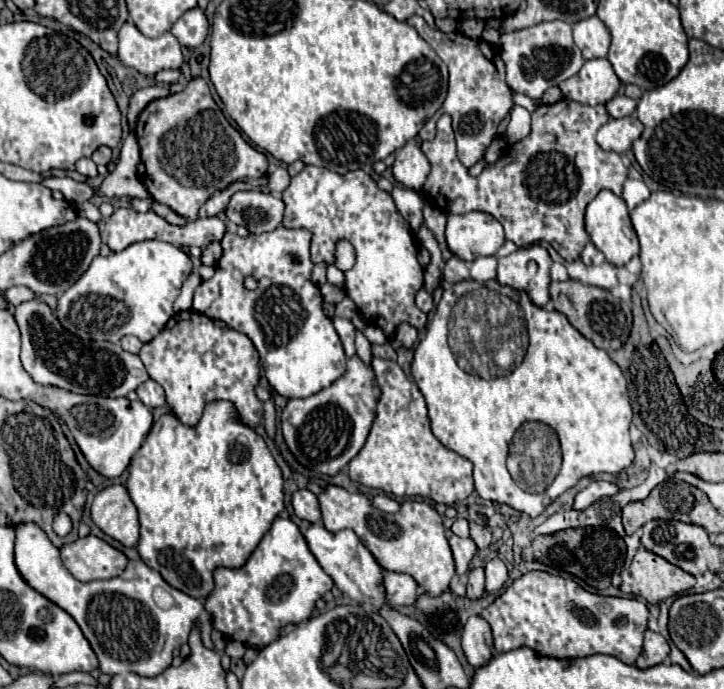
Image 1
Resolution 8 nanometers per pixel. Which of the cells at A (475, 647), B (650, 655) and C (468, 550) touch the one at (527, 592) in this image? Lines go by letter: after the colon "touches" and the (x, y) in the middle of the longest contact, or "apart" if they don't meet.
A: touches (491, 631)
B: touches (641, 647)
C: apart

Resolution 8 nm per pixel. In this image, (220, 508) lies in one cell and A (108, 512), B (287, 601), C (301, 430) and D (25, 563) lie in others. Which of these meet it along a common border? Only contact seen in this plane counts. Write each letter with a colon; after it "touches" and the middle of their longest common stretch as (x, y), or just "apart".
A: touches (137, 512)
B: touches (244, 562)
C: apart
D: touches (169, 583)

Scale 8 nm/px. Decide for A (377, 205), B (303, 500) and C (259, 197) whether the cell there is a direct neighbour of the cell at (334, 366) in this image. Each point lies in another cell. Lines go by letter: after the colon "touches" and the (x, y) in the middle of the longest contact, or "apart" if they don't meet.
A: touches (311, 238)
B: apart
C: touches (267, 231)

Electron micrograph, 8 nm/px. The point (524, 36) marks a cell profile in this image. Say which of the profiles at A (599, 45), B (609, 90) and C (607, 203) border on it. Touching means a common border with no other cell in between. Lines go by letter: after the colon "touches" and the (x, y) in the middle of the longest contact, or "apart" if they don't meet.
A: touches (576, 44)
B: touches (573, 75)
C: apart

